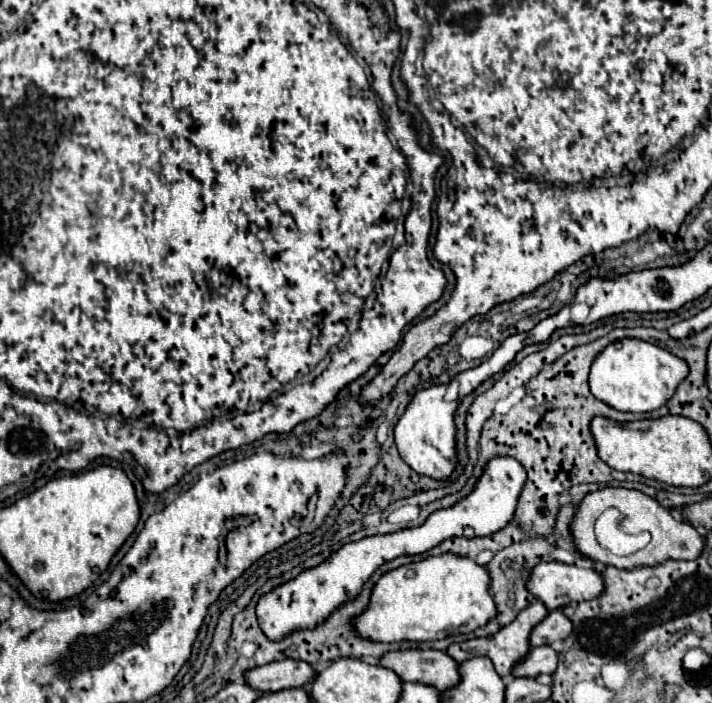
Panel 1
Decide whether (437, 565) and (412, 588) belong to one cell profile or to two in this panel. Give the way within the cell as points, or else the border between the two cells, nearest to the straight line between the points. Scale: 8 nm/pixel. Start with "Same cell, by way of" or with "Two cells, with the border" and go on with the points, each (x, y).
Same cell, by way of (426, 578)

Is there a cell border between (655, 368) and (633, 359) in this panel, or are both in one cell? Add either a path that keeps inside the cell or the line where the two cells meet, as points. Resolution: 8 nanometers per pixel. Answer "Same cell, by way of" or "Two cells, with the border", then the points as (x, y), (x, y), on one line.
Same cell, by way of (644, 363)

